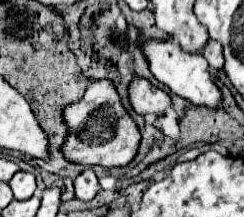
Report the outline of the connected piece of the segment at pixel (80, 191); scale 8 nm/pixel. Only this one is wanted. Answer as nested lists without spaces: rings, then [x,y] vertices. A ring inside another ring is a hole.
[[[85,168],[77,178],[75,178],[75,196],[81,200],[93,200],[97,192],[101,190],[99,180],[91,168]]]

